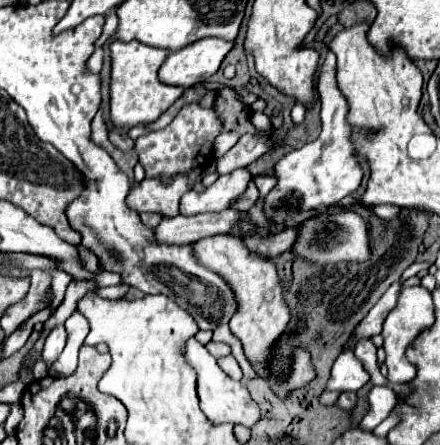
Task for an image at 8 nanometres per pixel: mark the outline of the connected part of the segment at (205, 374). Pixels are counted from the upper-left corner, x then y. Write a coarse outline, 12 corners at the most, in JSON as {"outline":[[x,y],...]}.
{"outline":[[201,342],[183,356],[197,372],[209,420],[251,428],[261,416],[245,384],[229,378]]}

